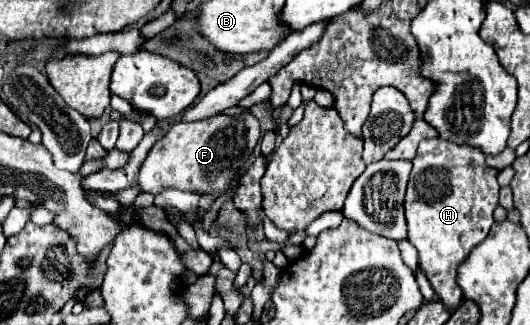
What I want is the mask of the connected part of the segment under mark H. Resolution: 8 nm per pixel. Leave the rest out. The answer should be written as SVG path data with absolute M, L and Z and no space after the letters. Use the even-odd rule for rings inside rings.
M439 137L419 143L417 157L413 159L405 195L409 241L419 251L419 267L423 267L435 293L449 309L463 299L455 281L457 267L487 237L493 225L493 211L499 205L497 173L497 169L485 163L479 149L455 145Z

